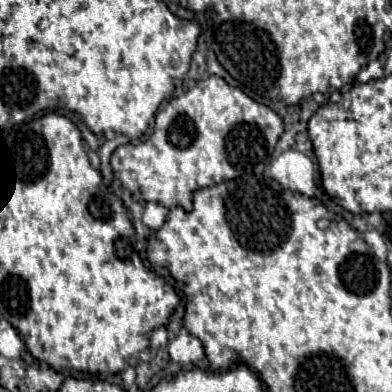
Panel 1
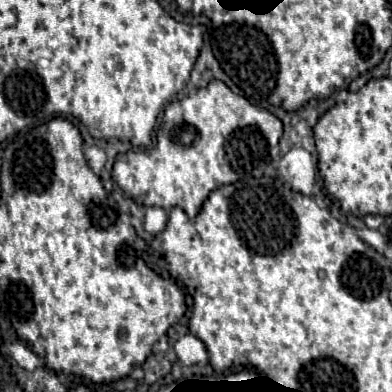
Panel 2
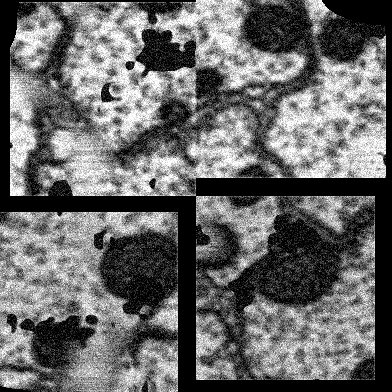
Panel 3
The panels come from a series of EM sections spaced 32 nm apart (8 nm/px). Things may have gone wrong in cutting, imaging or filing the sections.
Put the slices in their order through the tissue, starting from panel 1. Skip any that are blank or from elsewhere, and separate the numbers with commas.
1, 3, 2

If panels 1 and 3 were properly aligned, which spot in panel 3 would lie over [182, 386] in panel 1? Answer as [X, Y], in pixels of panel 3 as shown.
[27, 130]

